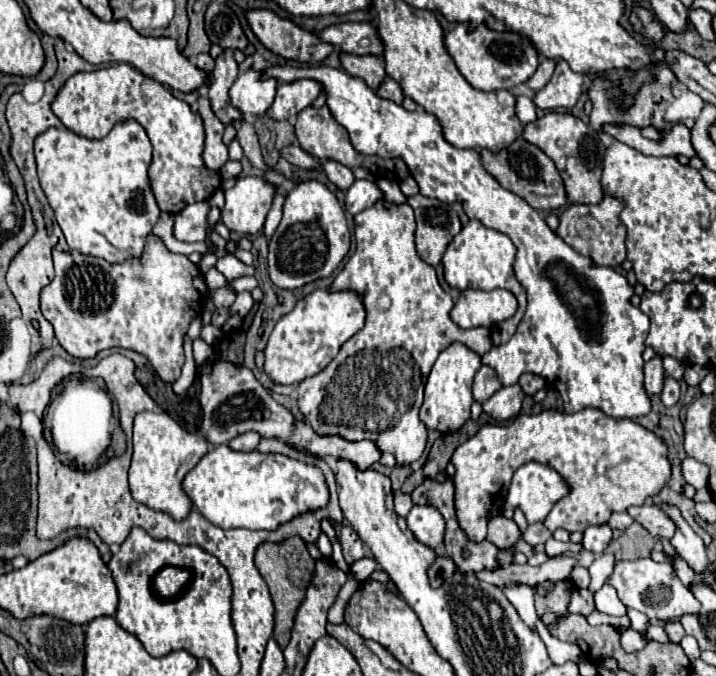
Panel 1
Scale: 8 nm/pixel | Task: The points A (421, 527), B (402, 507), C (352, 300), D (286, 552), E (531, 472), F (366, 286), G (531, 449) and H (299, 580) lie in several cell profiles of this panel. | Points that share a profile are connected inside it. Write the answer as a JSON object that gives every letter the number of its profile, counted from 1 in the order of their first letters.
{"A":1,"B":2,"C":3,"D":4,"E":5,"F":6,"G":7,"H":4}

